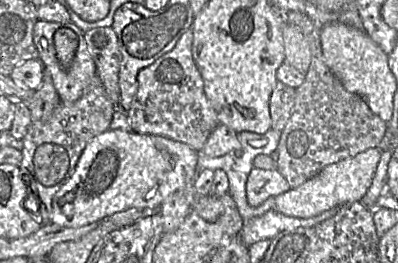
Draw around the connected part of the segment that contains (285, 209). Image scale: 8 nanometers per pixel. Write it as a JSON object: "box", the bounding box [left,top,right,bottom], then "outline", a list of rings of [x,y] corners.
{"box":[273,148,382,218],"outline":[[[369,148],[351,158],[325,166],[300,186],[275,196],[273,209],[291,217],[310,218],[341,205],[361,201],[375,175],[382,151]]]}

